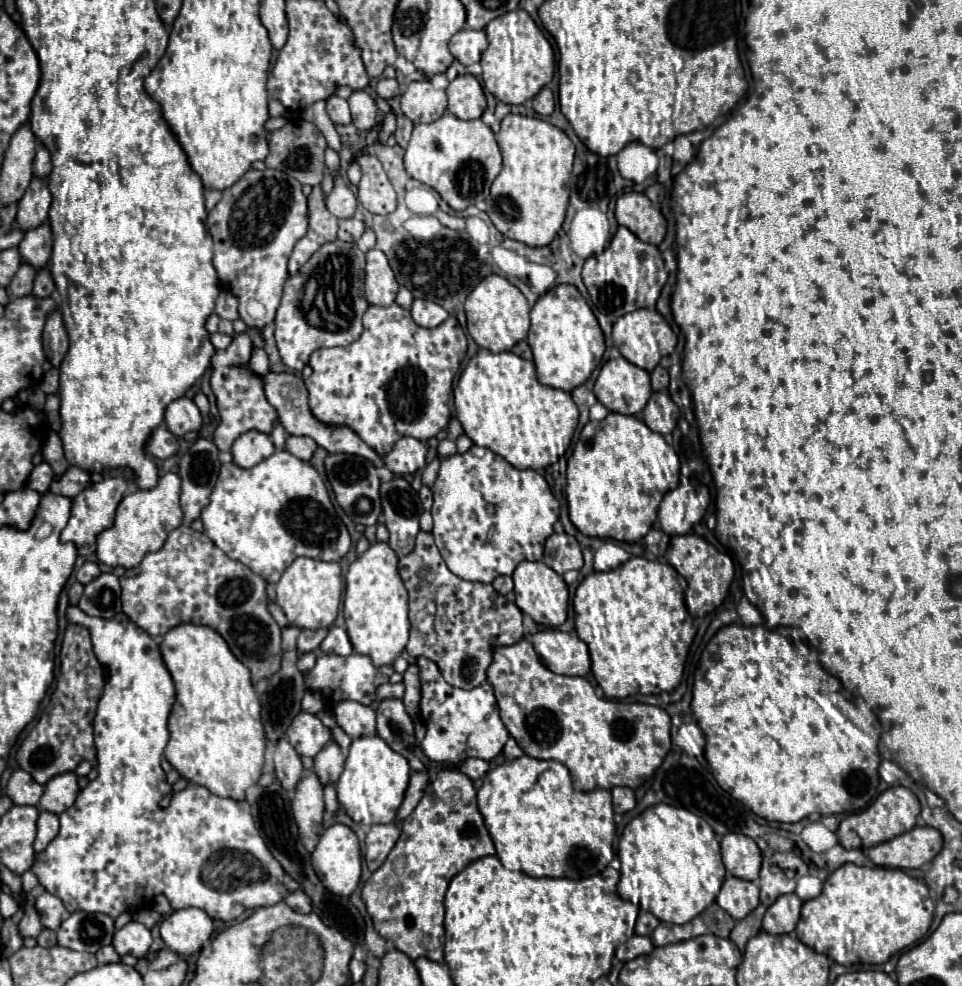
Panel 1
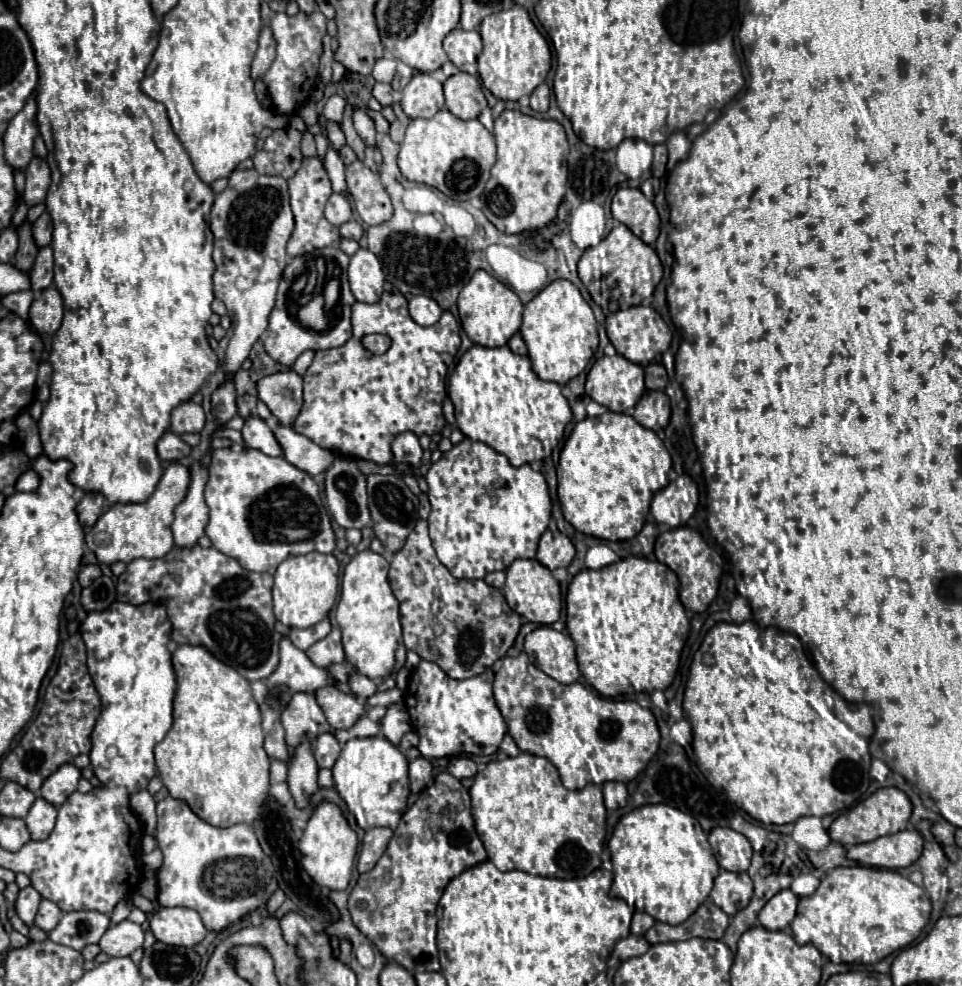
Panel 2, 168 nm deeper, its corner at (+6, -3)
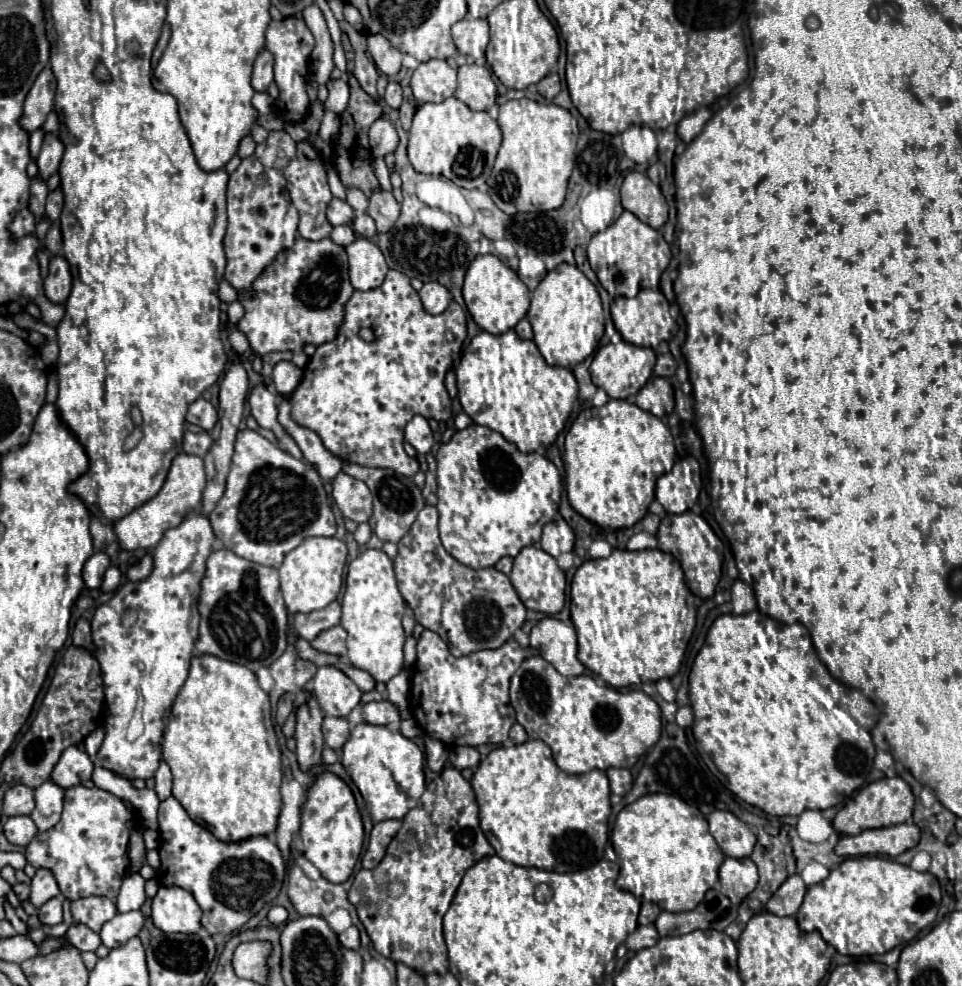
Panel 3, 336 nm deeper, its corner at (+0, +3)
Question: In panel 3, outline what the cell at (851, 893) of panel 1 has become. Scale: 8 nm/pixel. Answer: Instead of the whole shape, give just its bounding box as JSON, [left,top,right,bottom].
[796,857,942,955]

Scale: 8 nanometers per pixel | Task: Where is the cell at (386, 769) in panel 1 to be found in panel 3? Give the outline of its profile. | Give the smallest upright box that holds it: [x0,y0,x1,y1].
[342,723,426,823]

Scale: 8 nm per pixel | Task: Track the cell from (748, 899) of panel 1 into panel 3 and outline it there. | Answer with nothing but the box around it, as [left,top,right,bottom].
[720,857,758,903]

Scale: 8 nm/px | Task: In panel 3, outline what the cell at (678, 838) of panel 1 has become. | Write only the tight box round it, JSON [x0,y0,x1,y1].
[610,793,724,913]

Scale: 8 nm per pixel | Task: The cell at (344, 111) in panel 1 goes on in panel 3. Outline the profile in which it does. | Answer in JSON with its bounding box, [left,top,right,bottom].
[324,79,348,115]

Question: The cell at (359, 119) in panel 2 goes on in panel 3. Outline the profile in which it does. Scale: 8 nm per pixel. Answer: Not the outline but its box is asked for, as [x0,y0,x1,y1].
[370,119,398,157]

